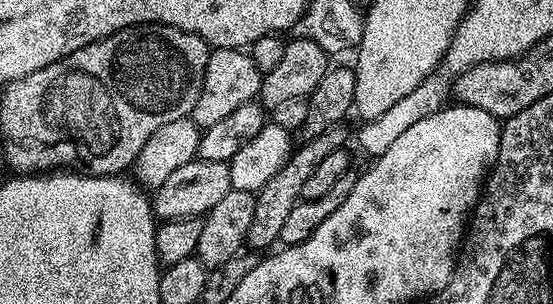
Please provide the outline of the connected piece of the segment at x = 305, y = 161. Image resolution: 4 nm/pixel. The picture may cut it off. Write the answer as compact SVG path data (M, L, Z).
M341 123L330 127L322 135L297 144L293 148L290 159L284 164L282 171L278 171L278 175L274 175L274 179L270 179L270 183L266 183L266 187L262 187L256 194L254 223L250 223L247 239L249 246L253 245L256 249L264 249L260 251L268 251L279 242L282 227L286 223L290 211L294 211L297 201L300 200L300 192L306 183L306 178L313 173L314 167L318 167L318 163L322 163L322 159L326 159L326 155L330 155L330 151L338 151L349 144L346 126L347 124Z

